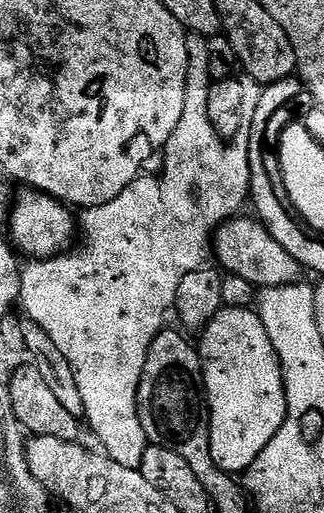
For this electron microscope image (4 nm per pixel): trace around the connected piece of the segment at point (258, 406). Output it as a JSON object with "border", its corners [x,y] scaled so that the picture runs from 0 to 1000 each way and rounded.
{"border":[[[775,598],[682,600],[614,655],[611,684],[648,799],[648,885],[660,885],[660,901],[673,901],[688,920],[750,924],[821,877],[821,869],[833,869],[833,862],[883,823],[889,786],[864,700],[833,667],[833,651],[821,651],[821,635],[802,626],[799,606]]]}

